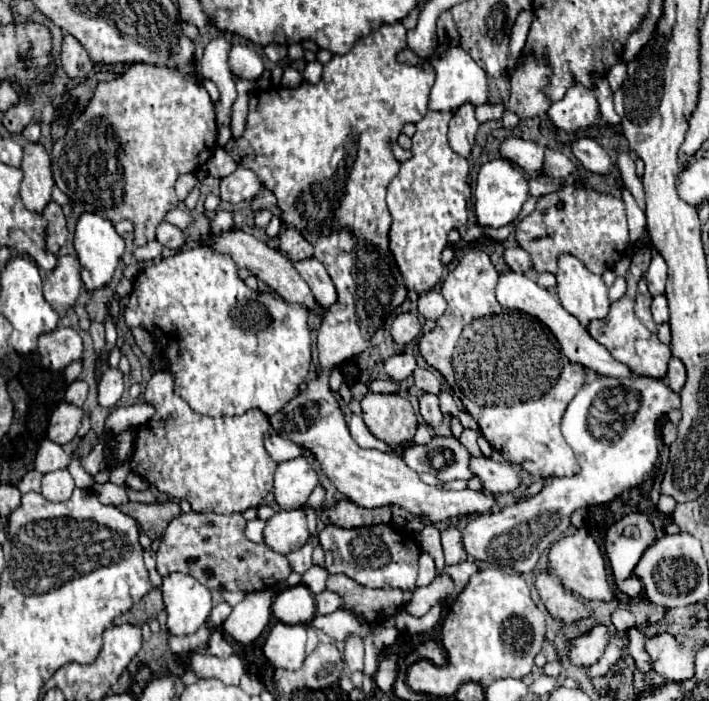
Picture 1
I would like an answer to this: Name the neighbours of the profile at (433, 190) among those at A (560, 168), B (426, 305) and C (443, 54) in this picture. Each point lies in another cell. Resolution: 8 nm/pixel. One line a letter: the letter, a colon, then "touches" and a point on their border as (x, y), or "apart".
A: apart
B: touches (428, 290)
C: touches (440, 111)

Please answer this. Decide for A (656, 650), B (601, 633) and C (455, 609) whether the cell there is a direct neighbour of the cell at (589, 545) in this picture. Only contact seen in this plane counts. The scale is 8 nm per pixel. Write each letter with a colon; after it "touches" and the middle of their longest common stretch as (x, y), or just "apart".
A: apart
B: apart
C: touches (547, 560)

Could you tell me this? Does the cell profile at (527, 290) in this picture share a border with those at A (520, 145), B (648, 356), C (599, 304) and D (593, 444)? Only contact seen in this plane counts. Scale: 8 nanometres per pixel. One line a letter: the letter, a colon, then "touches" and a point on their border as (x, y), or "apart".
A: apart
B: touches (609, 351)
C: touches (570, 313)
D: touches (613, 376)

